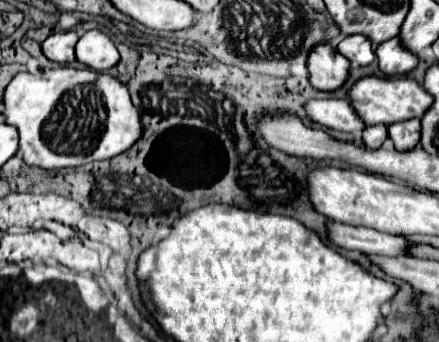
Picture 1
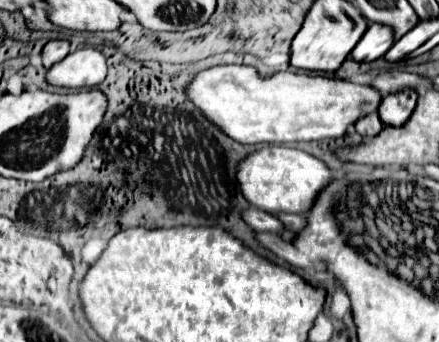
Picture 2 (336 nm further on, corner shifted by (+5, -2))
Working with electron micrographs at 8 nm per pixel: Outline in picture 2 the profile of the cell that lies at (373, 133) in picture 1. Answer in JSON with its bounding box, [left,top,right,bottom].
[355,112,383,138]

